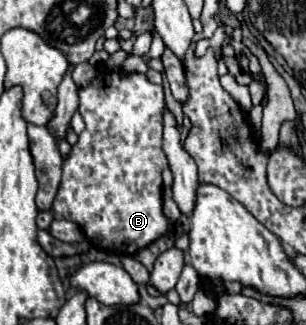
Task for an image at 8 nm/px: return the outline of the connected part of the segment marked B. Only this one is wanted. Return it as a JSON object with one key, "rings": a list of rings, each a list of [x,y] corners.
{"rings":[[[102,68],[102,72],[96,76],[96,80],[90,86],[80,88],[80,114],[84,118],[86,128],[78,136],[78,144],[72,146],[68,158],[62,162],[62,182],[60,182],[58,194],[54,198],[52,212],[54,212],[54,216],[76,222],[82,228],[82,232],[86,234],[86,238],[92,242],[92,246],[98,248],[98,250],[104,250],[108,254],[118,254],[118,256],[134,256],[138,250],[150,246],[152,242],[156,242],[158,238],[162,238],[162,236],[166,236],[174,230],[172,220],[168,220],[166,214],[162,212],[162,170],[168,168],[168,160],[164,156],[162,140],[160,140],[160,136],[162,136],[162,112],[164,112],[162,86],[152,84],[144,74],[126,74],[124,76],[124,74],[116,74],[116,72],[110,72],[110,70]]]}

